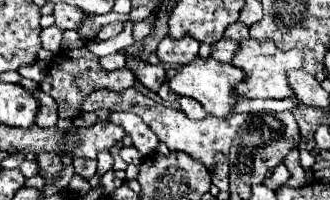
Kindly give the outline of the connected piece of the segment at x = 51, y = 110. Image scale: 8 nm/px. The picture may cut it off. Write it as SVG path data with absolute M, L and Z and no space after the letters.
M34 91L34 95L42 103L42 111L38 111L38 123L36 125L40 125L40 127L56 127L56 123L60 119L56 101L50 95L42 93L42 91Z

